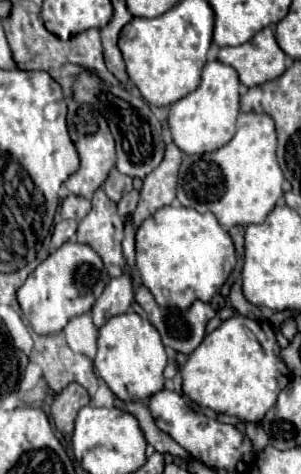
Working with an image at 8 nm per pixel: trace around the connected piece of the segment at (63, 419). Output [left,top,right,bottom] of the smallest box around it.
[51,383,89,435]

